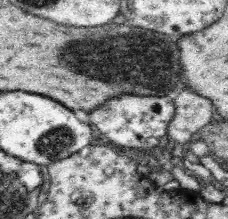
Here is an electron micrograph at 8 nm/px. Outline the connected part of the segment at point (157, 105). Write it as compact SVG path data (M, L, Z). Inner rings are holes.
M124 95L112 99L105 107L86 115L99 132L118 146L150 148L155 151L159 139L166 133L166 122L172 116L172 99L164 96L138 97Z

